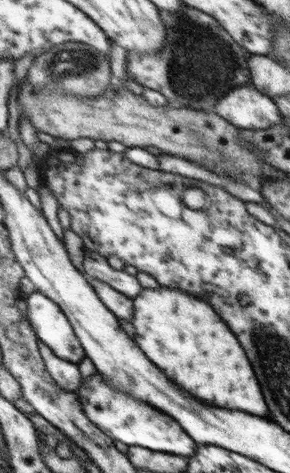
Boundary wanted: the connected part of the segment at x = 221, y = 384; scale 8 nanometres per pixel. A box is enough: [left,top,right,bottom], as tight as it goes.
[131,286,269,417]

